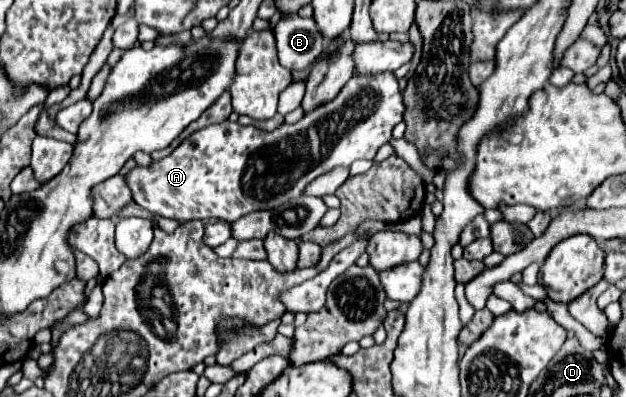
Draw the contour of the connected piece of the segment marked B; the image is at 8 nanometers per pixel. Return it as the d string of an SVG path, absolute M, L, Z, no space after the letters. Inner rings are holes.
M282 18L274 28L280 64L288 70L308 70L324 50L324 38L314 18Z

